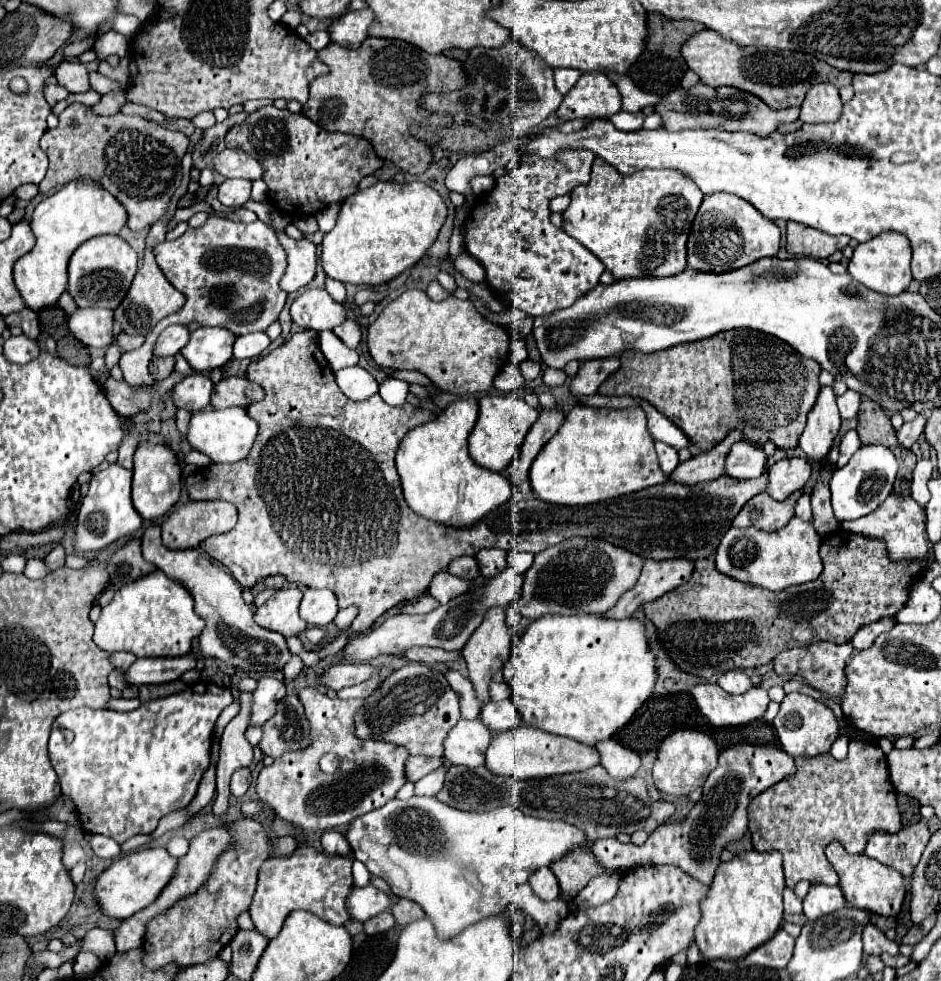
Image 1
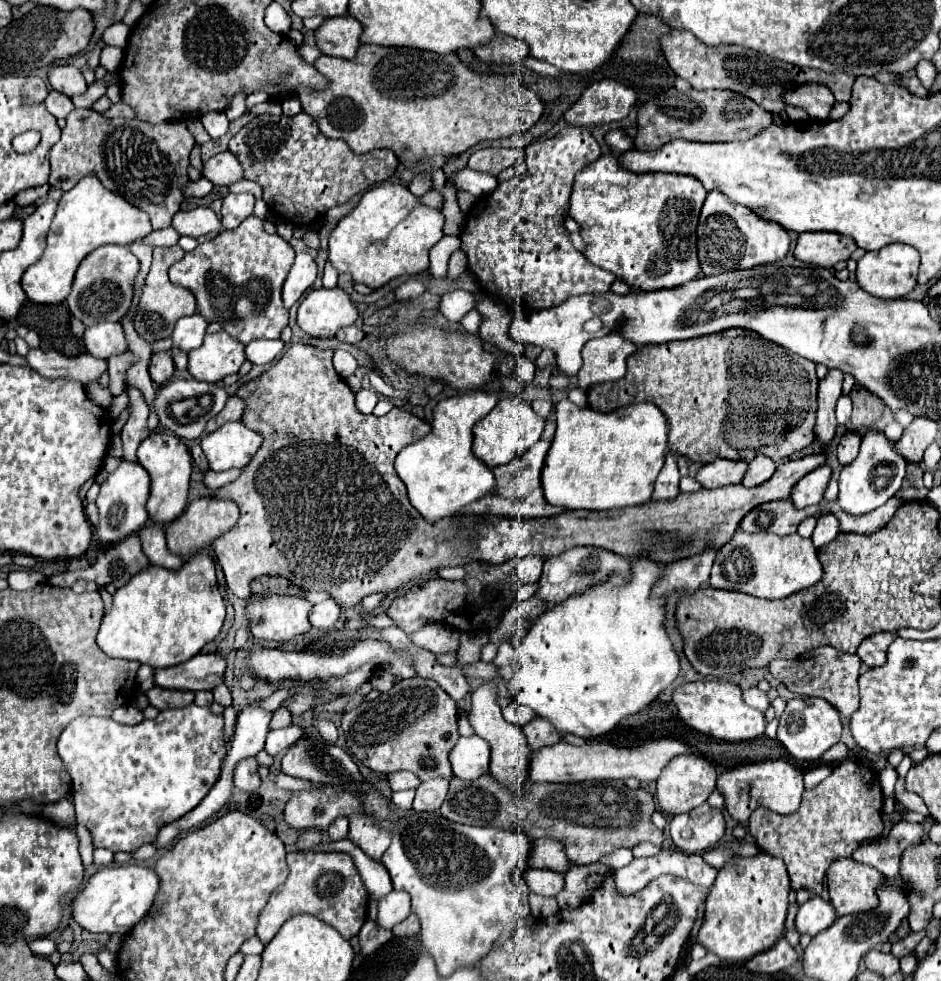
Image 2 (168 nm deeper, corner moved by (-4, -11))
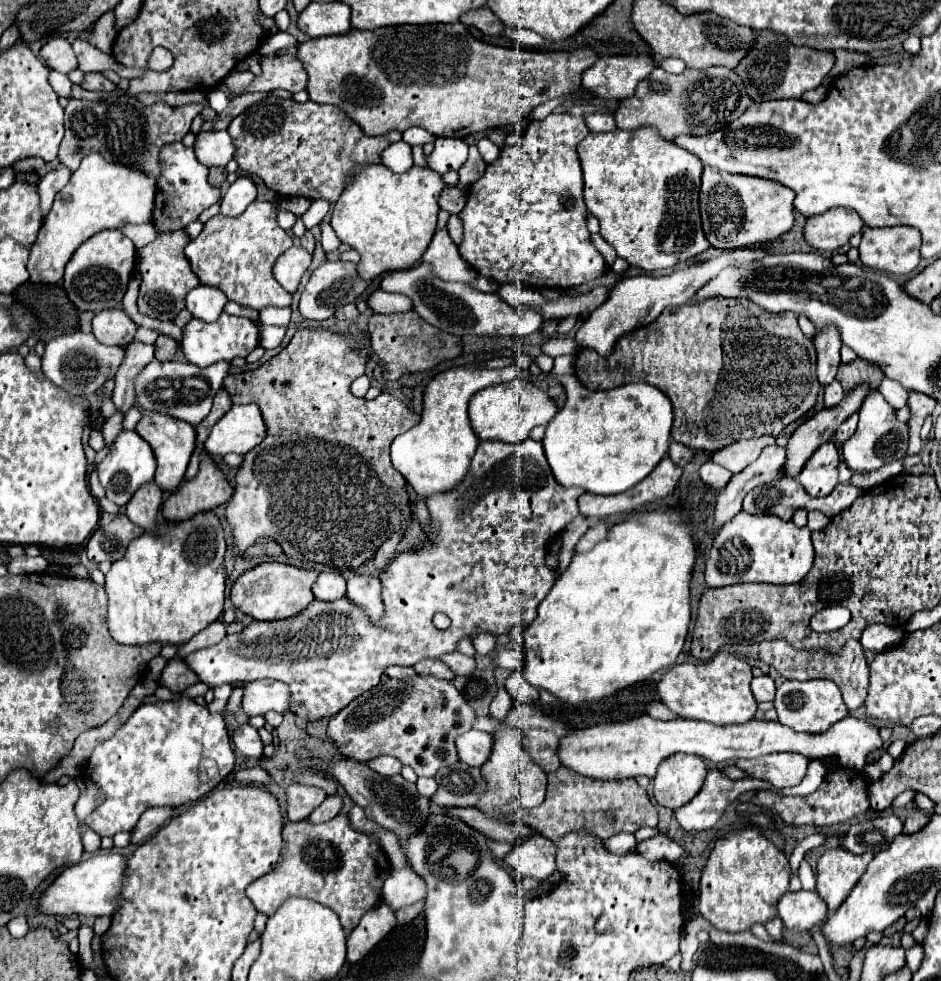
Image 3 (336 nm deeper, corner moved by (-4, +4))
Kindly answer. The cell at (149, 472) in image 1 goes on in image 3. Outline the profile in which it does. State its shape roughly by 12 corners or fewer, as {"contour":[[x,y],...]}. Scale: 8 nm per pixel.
{"contour":[[147,413],[137,433],[157,459],[155,483],[179,487],[195,449],[195,429]]}

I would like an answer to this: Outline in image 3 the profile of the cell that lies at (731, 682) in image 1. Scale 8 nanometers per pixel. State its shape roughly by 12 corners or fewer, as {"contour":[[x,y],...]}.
{"contour":[[769,675],[755,677],[751,691],[755,699],[773,701],[775,683]]}

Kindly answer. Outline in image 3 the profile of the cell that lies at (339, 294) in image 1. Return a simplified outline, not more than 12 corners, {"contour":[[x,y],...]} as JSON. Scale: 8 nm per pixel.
{"contour":[[331,225],[321,227],[323,251],[333,253],[339,249],[337,239]]}

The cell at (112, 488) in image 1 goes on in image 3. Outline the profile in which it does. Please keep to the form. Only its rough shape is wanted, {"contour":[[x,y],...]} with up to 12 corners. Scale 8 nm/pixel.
{"contour":[[121,431],[97,473],[105,497],[125,507],[153,481],[151,447]]}

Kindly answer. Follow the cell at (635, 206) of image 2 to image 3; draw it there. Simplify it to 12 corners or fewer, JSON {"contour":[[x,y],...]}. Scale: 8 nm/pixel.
{"contour":[[655,129],[589,133],[587,211],[617,257],[709,249],[699,157]]}

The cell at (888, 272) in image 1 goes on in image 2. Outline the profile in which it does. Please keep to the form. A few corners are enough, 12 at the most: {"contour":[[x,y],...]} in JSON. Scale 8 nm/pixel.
{"contour":[[889,244],[857,262],[857,282],[883,300],[917,284],[919,252]]}

